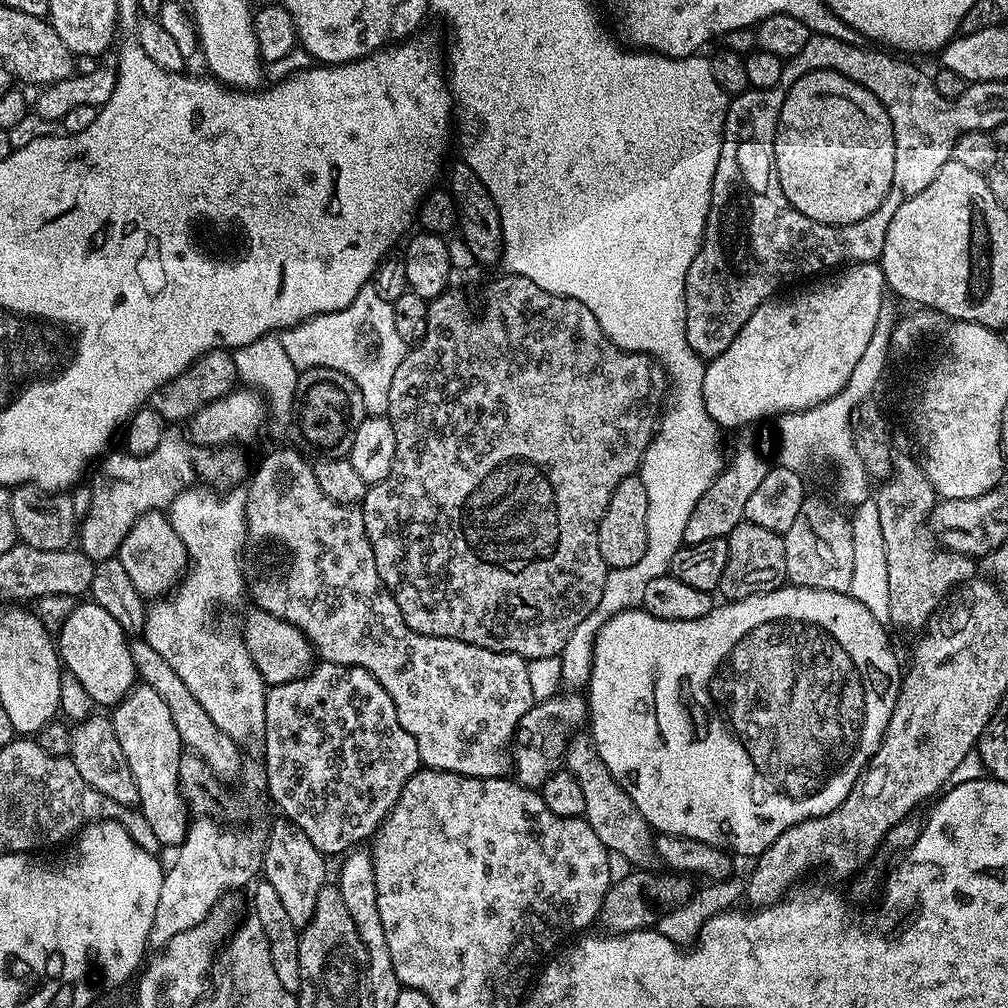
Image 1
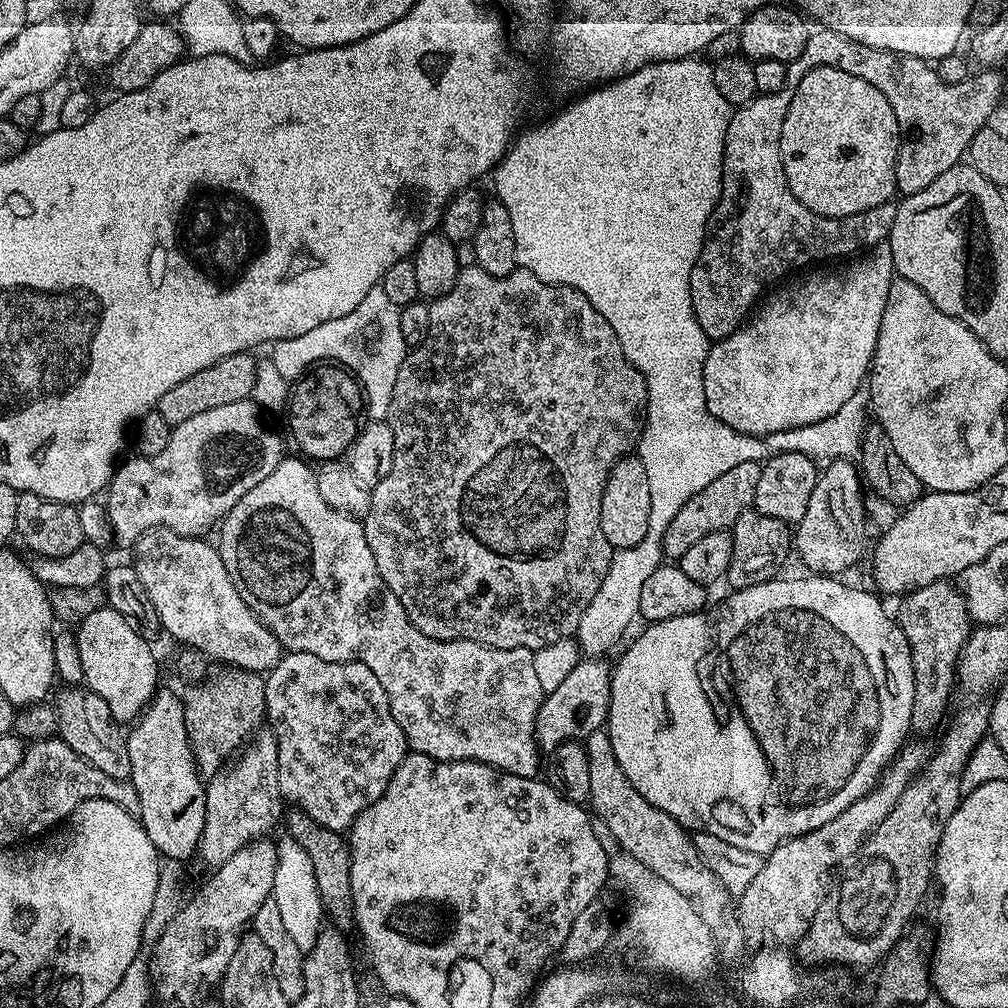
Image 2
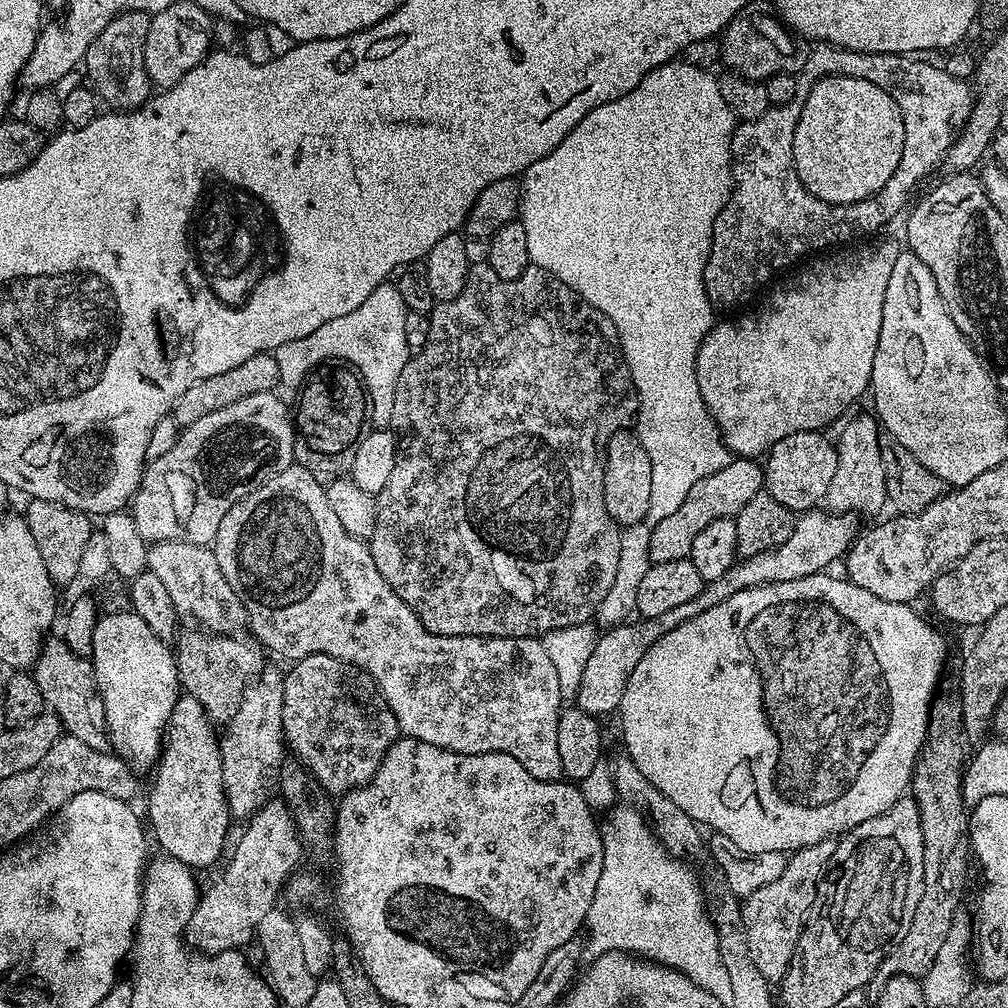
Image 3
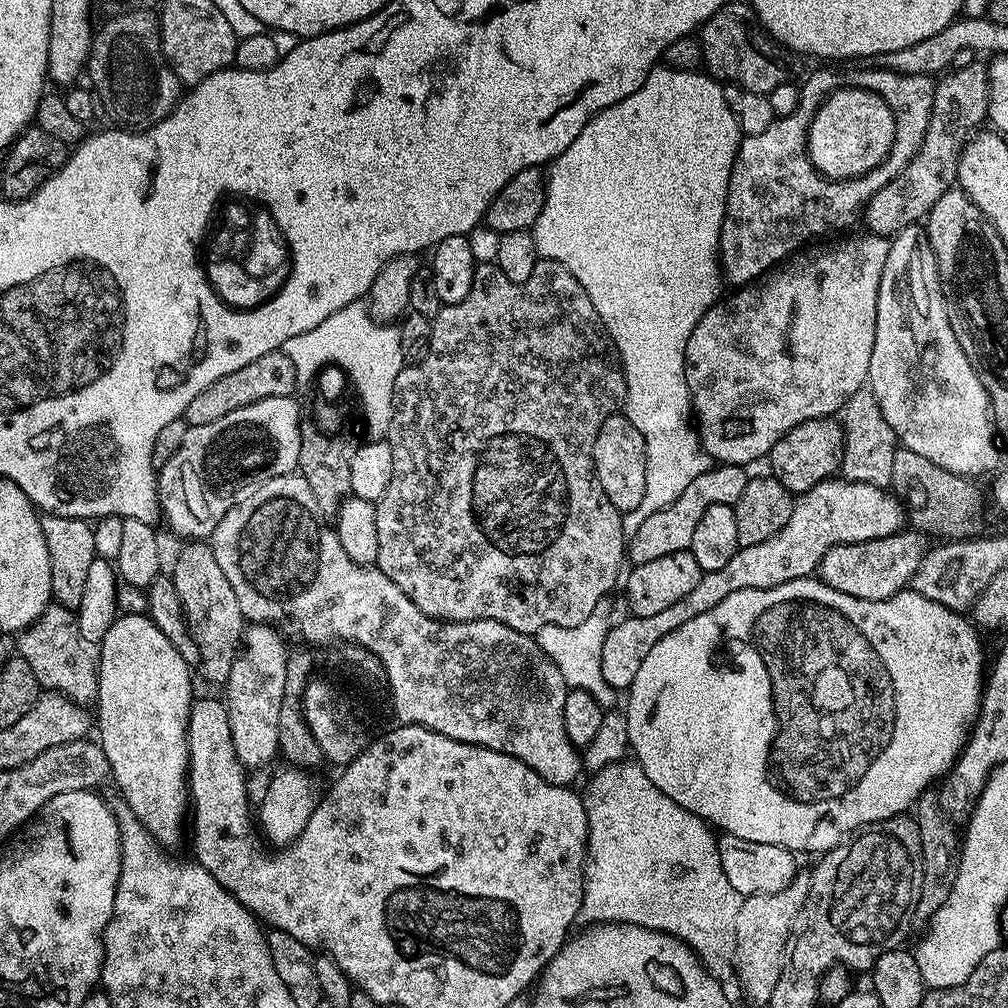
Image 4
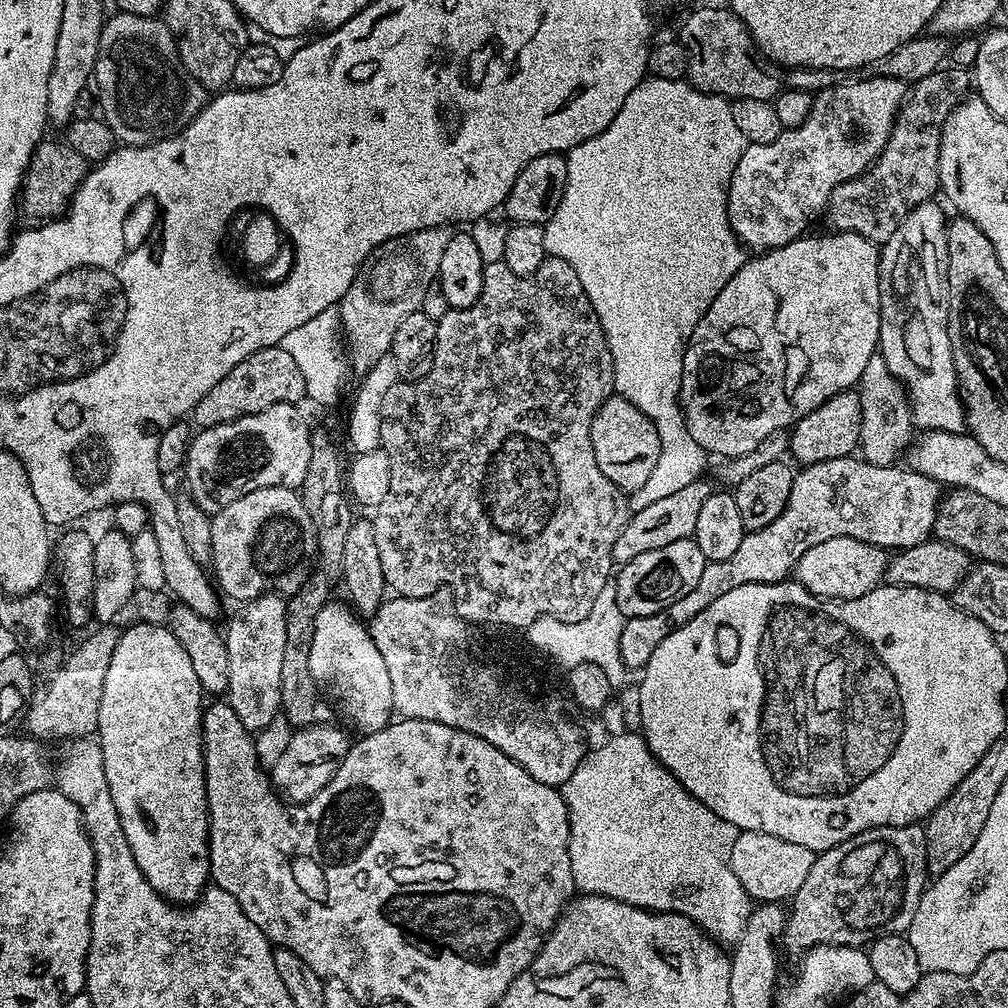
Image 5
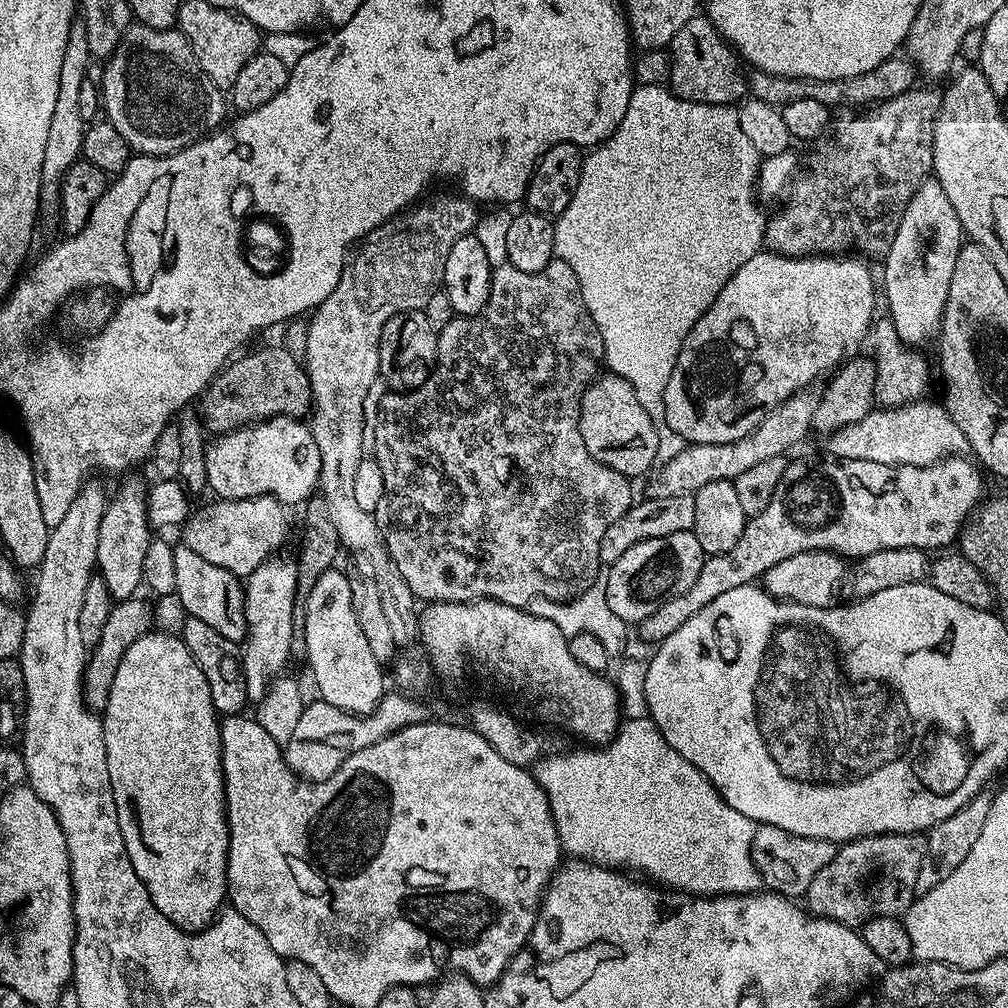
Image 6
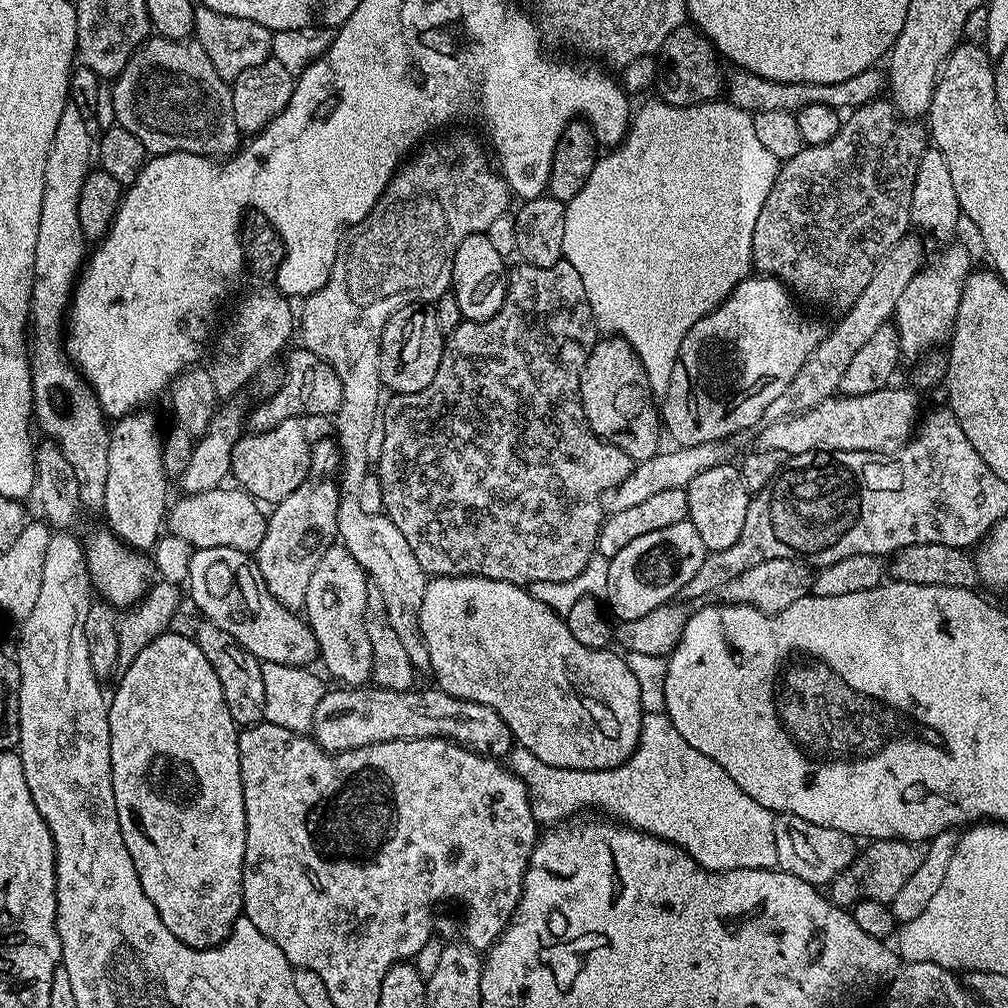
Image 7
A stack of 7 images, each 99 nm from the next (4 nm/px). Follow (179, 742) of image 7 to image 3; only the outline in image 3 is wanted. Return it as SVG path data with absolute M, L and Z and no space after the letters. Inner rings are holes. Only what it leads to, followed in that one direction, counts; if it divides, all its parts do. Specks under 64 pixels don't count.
M131 610L122 614L101 615L94 626L90 659L102 706L106 710L108 743L115 755L136 770L151 769L159 760L164 742L164 729L168 727L170 714L174 710L177 698L182 694L173 649L169 645L167 648L160 640L163 640L161 633L150 630L150 626L146 626L146 622L142 622L142 618L138 618L138 614Z

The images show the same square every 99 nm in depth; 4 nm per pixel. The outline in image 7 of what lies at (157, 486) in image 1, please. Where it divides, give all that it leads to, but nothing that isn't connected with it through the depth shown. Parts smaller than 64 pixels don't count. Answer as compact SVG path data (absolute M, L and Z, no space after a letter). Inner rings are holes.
M299 416L298 418L286 418L286 422L274 426L274 430L245 434L240 437L240 440L232 451L231 479L239 487L245 489L248 495L257 502L265 502L264 500L275 502L287 496L292 496L294 490L298 490L298 486L302 486L302 482L308 478L314 446L319 440L325 439L329 435L329 432L329 417Z

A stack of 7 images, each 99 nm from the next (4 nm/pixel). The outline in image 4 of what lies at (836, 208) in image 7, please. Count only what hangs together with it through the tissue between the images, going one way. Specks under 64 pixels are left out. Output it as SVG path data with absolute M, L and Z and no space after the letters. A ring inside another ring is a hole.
M974 58L970 66L962 66L941 75L936 85L934 106L922 146L918 154L914 154L912 161L889 184L882 186L882 190L868 199L862 212L862 220L868 223L867 231L891 238L912 224L920 224L934 202L938 202L938 198L942 198L942 194L949 192L957 183L960 149L966 143L964 128L979 129L987 118L988 65L983 59Z

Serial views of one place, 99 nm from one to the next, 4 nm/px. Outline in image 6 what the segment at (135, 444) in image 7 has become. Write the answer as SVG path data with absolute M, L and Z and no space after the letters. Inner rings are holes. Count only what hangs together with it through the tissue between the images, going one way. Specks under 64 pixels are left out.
M128 480L116 492L116 497L107 501L104 517L98 526L98 550L96 567L103 578L113 601L119 602L135 597L136 587L144 579L143 562L150 541L146 484L140 480Z

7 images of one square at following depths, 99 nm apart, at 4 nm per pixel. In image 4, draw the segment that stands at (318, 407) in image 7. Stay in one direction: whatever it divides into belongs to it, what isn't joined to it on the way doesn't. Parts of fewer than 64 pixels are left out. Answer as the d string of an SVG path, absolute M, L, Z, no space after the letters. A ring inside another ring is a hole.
M284 351L262 354L262 358L254 358L254 362L246 362L242 370L234 370L234 374L226 374L218 378L218 382L206 386L206 390L202 390L202 394L197 394L194 402L186 406L182 419L190 428L206 426L209 422L218 422L218 418L226 418L230 410L238 410L242 406L262 402L262 398L292 396L297 388L294 362L290 362Z

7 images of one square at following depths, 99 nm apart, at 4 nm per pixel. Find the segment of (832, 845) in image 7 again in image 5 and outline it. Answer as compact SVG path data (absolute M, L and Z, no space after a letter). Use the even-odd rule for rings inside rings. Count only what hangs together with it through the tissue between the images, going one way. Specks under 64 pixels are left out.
M737 831L734 850L730 850L730 864L734 878L742 882L742 890L756 902L788 902L795 896L798 886L806 882L810 866L814 866L817 853L786 842L786 838L774 838L774 834Z

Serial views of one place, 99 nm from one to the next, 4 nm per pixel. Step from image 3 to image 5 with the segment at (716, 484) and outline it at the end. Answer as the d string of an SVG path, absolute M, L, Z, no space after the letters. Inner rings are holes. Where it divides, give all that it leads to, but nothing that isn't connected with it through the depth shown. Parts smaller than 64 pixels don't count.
M701 478L690 482L690 486L685 486L683 490L678 490L667 498L661 498L659 502L653 502L652 505L646 506L646 510L631 513L622 534L618 534L618 542L614 542L613 565L622 566L626 562L634 562L638 554L658 550L661 546L670 546L670 542L695 537L698 513L702 511L706 498L710 498L710 494L714 491L713 485L708 485L706 480Z

